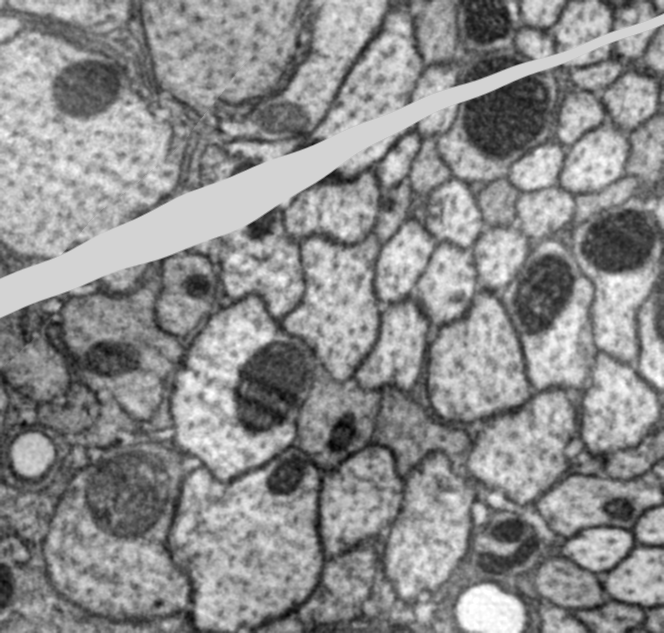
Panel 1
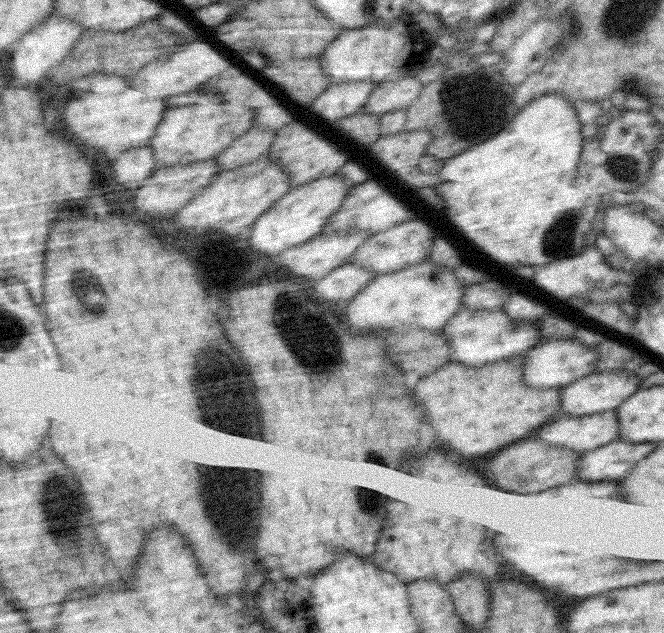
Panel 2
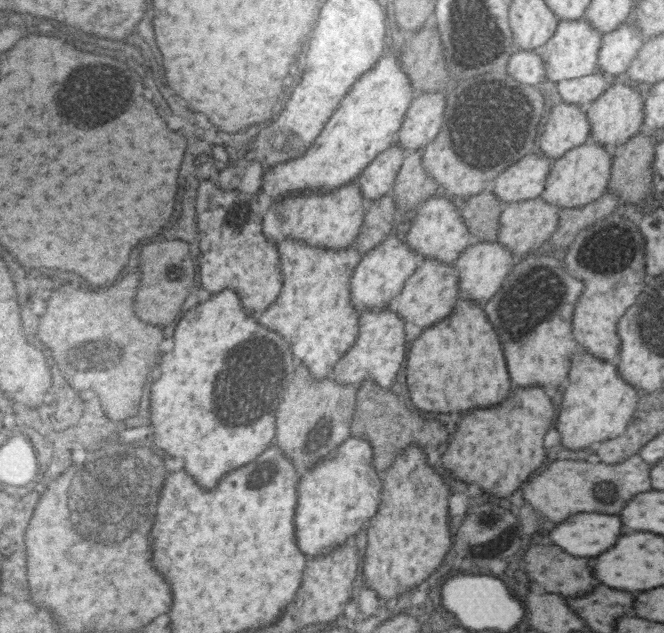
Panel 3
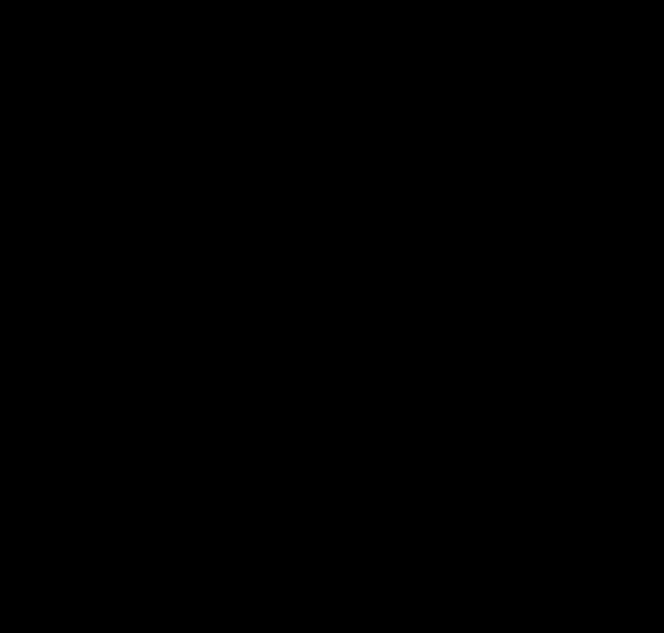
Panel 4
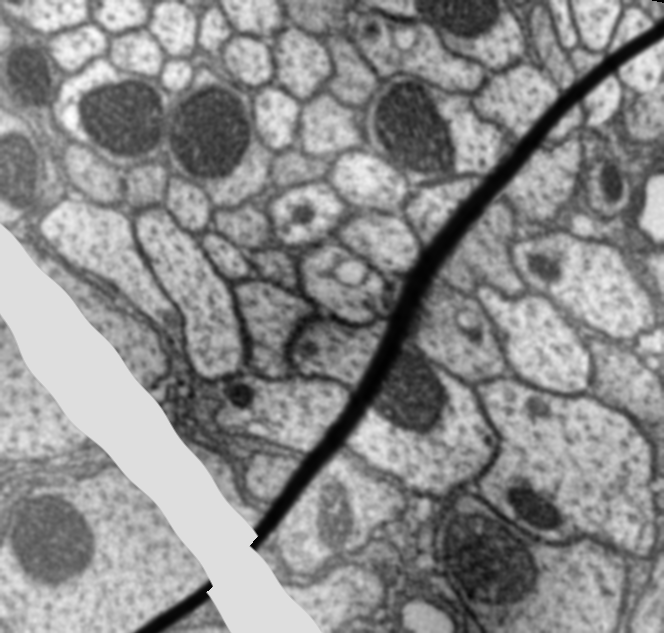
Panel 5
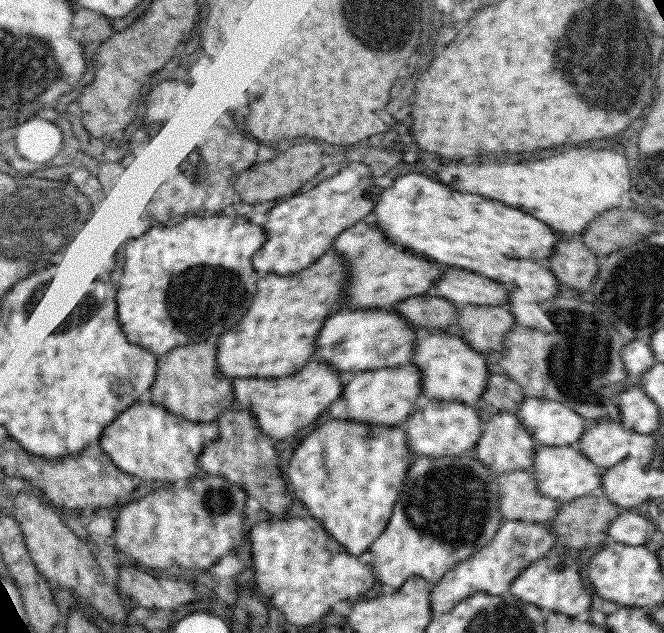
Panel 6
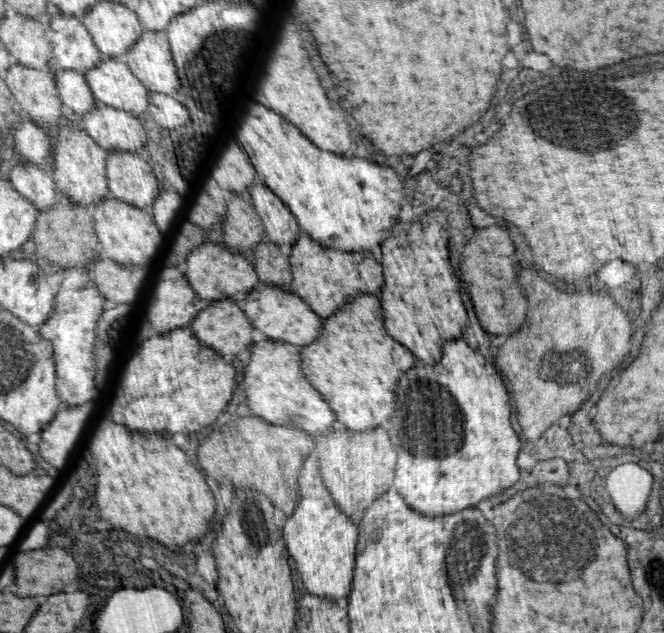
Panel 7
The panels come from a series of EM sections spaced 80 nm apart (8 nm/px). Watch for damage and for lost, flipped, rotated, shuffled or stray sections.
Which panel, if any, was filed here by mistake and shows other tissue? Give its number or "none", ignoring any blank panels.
2

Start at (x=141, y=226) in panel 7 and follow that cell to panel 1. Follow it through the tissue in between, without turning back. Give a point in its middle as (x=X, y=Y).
(x=595, y=163)

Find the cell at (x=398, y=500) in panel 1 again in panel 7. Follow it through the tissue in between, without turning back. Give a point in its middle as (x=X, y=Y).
(x=326, y=552)

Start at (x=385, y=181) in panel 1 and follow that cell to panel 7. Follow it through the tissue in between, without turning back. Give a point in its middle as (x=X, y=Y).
(x=280, y=228)

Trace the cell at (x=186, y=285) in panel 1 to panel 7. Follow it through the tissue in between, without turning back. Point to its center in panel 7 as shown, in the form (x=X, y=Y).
(x=496, y=300)

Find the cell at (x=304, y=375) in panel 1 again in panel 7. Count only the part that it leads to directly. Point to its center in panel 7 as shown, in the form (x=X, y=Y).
(x=453, y=423)

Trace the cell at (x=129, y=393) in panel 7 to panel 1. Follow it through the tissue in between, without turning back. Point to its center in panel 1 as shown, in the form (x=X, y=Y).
(x=480, y=368)

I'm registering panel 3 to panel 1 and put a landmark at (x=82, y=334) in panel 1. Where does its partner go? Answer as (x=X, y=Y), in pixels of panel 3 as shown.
(x=66, y=327)

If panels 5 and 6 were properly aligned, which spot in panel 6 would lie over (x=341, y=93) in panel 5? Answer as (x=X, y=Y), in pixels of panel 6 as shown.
(x=530, y=476)

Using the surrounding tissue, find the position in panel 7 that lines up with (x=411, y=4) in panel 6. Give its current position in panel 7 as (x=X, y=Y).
(x=556, y=85)

